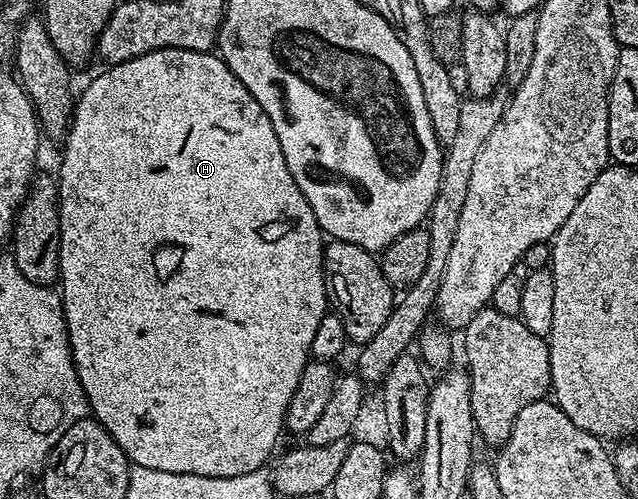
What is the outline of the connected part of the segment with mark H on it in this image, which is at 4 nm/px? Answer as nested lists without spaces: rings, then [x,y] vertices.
[[[162,49],[162,50],[161,50],[161,51],[149,51],[149,55],[141,55],[141,56],[140,56],[140,57],[138,57],[138,58],[137,58],[137,59],[129,59],[129,60],[128,60],[128,61],[126,61],[126,62],[125,62],[125,63],[121,63],[121,64],[120,64],[120,65],[112,65],[112,66],[110,66],[110,67],[107,67],[107,68],[104,68],[104,70],[105,70],[105,71],[104,71],[104,73],[99,73],[99,74],[97,74],[97,75],[96,75],[96,77],[95,77],[95,78],[93,78],[93,79],[92,79],[92,81],[91,81],[91,82],[89,82],[89,83],[88,83],[88,85],[87,85],[87,86],[85,86],[85,87],[84,87],[84,89],[83,89],[83,94],[81,94],[81,93],[79,93],[79,94],[78,94],[78,97],[77,97],[77,100],[76,100],[76,101],[75,101],[75,102],[74,102],[74,113],[73,113],[73,115],[72,115],[72,117],[71,117],[71,128],[70,128],[70,129],[69,129],[69,130],[68,130],[68,132],[67,132],[67,135],[66,135],[66,138],[65,138],[65,140],[64,140],[64,141],[63,141],[63,142],[62,142],[62,145],[61,145],[61,146],[63,146],[63,162],[61,162],[61,163],[60,163],[60,165],[59,165],[59,173],[58,173],[58,172],[57,172],[57,184],[58,184],[58,186],[59,186],[59,214],[60,214],[60,215],[61,215],[61,251],[60,251],[60,252],[59,252],[59,280],[58,280],[58,284],[59,284],[59,285],[60,285],[60,286],[62,286],[62,285],[63,285],[63,289],[62,289],[62,288],[61,288],[61,296],[62,296],[62,299],[63,299],[63,318],[64,318],[64,319],[65,319],[65,323],[66,323],[66,324],[67,324],[67,334],[68,334],[68,335],[69,335],[69,343],[70,343],[70,344],[71,344],[71,354],[72,354],[72,355],[73,355],[73,363],[74,363],[74,364],[75,364],[75,370],[76,370],[76,371],[77,371],[77,375],[78,375],[78,376],[79,376],[79,378],[80,378],[80,379],[81,379],[81,387],[82,387],[82,388],[83,388],[83,390],[84,390],[84,391],[85,391],[85,395],[86,395],[86,396],[87,396],[87,407],[88,407],[88,410],[89,410],[89,413],[90,413],[90,416],[91,416],[91,417],[92,417],[92,418],[95,418],[95,420],[97,420],[97,421],[99,421],[99,423],[100,423],[100,425],[101,425],[101,427],[103,427],[103,428],[104,428],[104,429],[105,429],[105,431],[107,431],[107,432],[108,432],[108,433],[109,433],[109,435],[111,435],[111,436],[112,436],[112,437],[113,437],[113,439],[115,439],[115,440],[116,440],[116,443],[117,443],[117,445],[118,445],[118,446],[119,446],[119,447],[121,447],[121,449],[122,449],[122,451],[124,451],[124,453],[125,453],[125,455],[126,455],[126,456],[127,456],[127,457],[128,457],[128,459],[129,459],[129,461],[130,461],[130,463],[131,463],[131,465],[140,465],[140,466],[141,466],[141,467],[151,467],[151,468],[152,468],[152,469],[153,469],[153,471],[167,471],[167,472],[175,472],[175,473],[184,473],[184,474],[185,474],[185,475],[197,475],[197,476],[237,476],[237,475],[245,475],[245,473],[246,473],[246,472],[253,472],[253,471],[257,471],[257,469],[258,469],[258,468],[261,468],[261,467],[263,467],[263,466],[266,466],[266,465],[267,465],[267,464],[268,464],[268,462],[270,462],[270,461],[271,461],[271,460],[269,460],[269,459],[270,459],[270,457],[271,457],[271,452],[273,452],[273,451],[274,451],[274,449],[275,449],[275,444],[277,444],[277,443],[278,443],[278,441],[279,441],[279,436],[281,436],[281,435],[282,435],[282,433],[285,433],[285,422],[286,422],[286,420],[287,420],[287,408],[288,408],[288,407],[289,407],[289,399],[293,399],[293,391],[297,391],[297,379],[301,379],[301,371],[302,371],[302,370],[303,370],[303,368],[305,368],[305,366],[306,366],[306,365],[307,365],[307,363],[308,363],[308,360],[309,360],[309,357],[308,357],[308,354],[310,354],[310,352],[311,352],[311,344],[312,344],[312,343],[313,343],[313,335],[314,335],[314,334],[315,334],[315,332],[316,332],[316,331],[317,331],[317,326],[318,326],[318,325],[320,325],[320,324],[321,324],[321,319],[322,319],[322,318],[323,318],[323,316],[325,316],[325,314],[326,314],[326,313],[328,313],[328,312],[329,312],[329,294],[328,294],[328,291],[327,291],[327,280],[325,280],[325,279],[324,279],[324,278],[323,278],[323,246],[324,246],[324,239],[325,239],[325,234],[324,234],[324,231],[323,231],[323,229],[322,229],[322,227],[321,227],[321,226],[319,226],[319,224],[318,224],[318,223],[317,223],[317,215],[313,215],[313,207],[309,207],[309,199],[305,199],[305,195],[304,195],[304,194],[303,194],[303,192],[302,192],[302,191],[301,191],[301,187],[297,187],[297,183],[296,183],[296,182],[295,182],[295,180],[294,180],[294,179],[293,179],[293,175],[289,175],[289,167],[285,167],[285,155],[281,155],[281,143],[277,143],[277,131],[273,131],[273,123],[269,123],[269,115],[265,115],[265,111],[261,111],[261,103],[257,103],[257,99],[253,99],[253,95],[249,95],[249,91],[248,91],[248,90],[247,90],[247,88],[246,88],[246,87],[245,87],[245,83],[241,83],[241,79],[237,79],[237,75],[233,75],[233,71],[229,71],[229,67],[228,67],[228,66],[227,66],[227,64],[226,64],[226,63],[224,63],[224,61],[223,61],[223,58],[222,58],[222,57],[220,57],[220,56],[218,56],[218,55],[216,55],[216,54],[215,54],[215,53],[214,53],[214,52],[210,52],[210,53],[202,53],[202,52],[201,52],[201,51],[185,51],[185,50],[184,50],[184,49]]]

